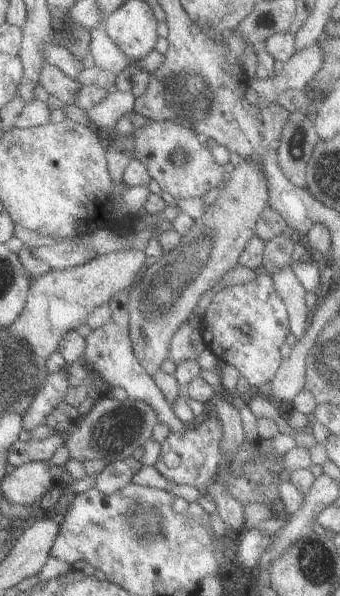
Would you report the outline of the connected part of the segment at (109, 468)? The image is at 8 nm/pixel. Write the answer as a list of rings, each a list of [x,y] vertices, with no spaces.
[[[132,457],[111,461],[99,474],[96,474],[94,487],[101,494],[115,494],[130,482],[133,472],[139,467],[139,461]]]

